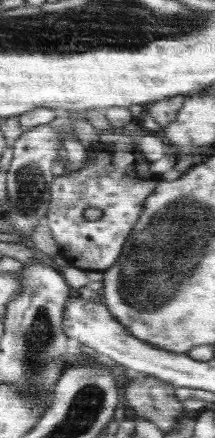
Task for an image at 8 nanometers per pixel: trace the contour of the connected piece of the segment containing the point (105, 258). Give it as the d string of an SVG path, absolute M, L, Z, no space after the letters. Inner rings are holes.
M139 120L123 128L109 127L107 133L127 135L131 143L122 149L103 142L89 146L81 167L55 177L50 187L51 201L45 223L57 244L62 263L84 271L104 271L117 261L126 238L144 211L145 199L151 196L162 178L149 170L151 161L139 148L141 137L149 133ZM86 209L99 209L103 216L89 221L84 217Z

